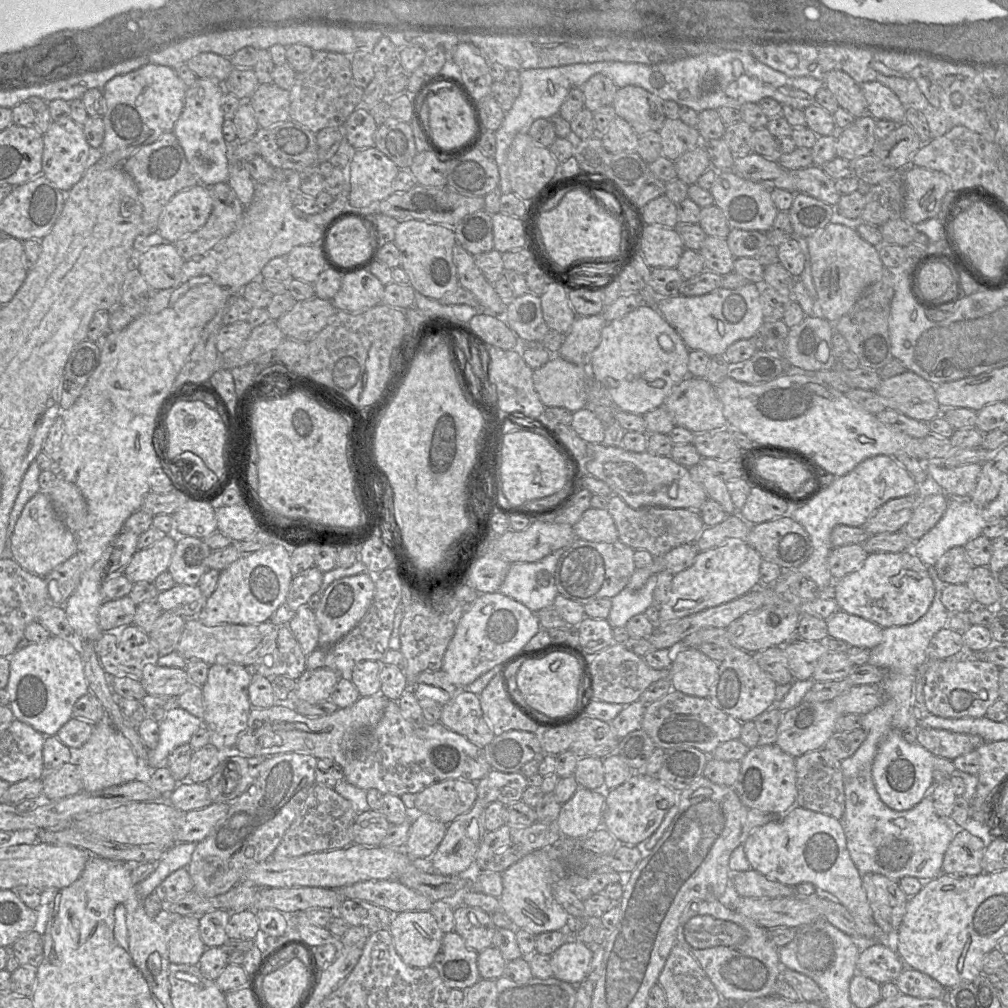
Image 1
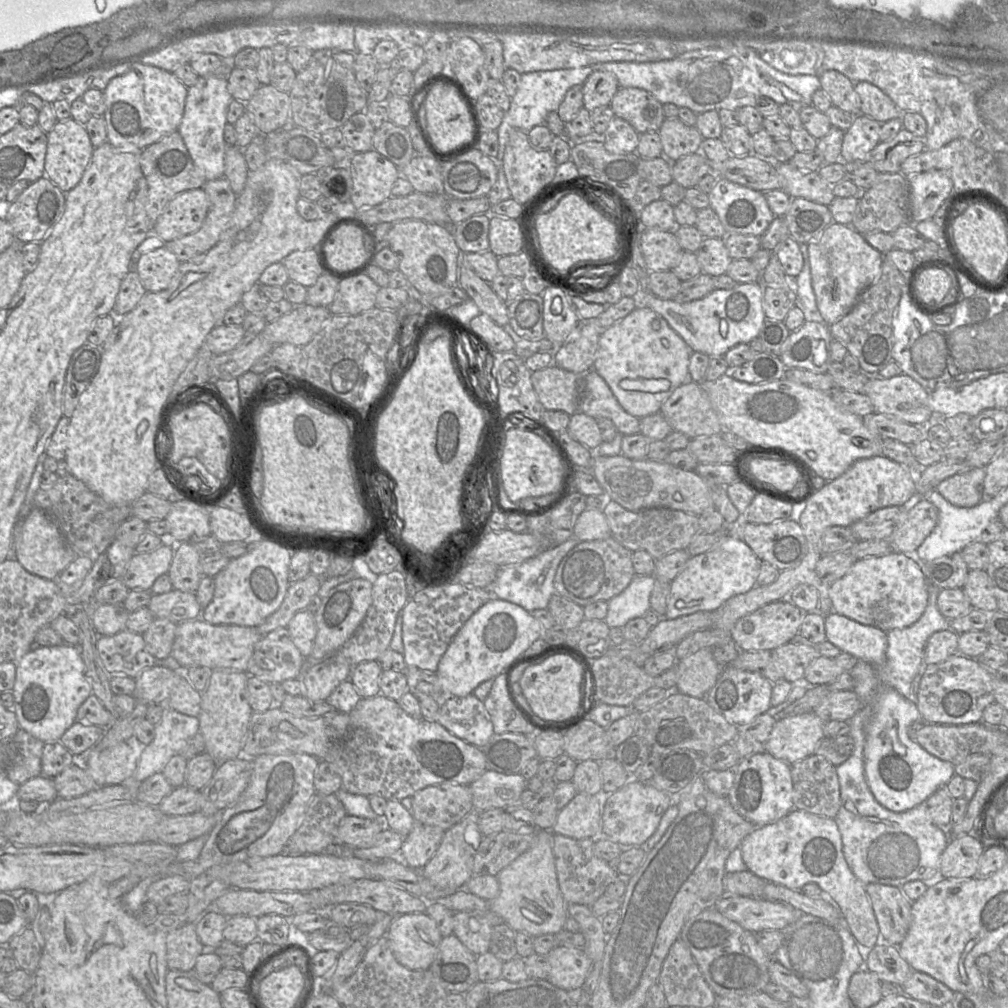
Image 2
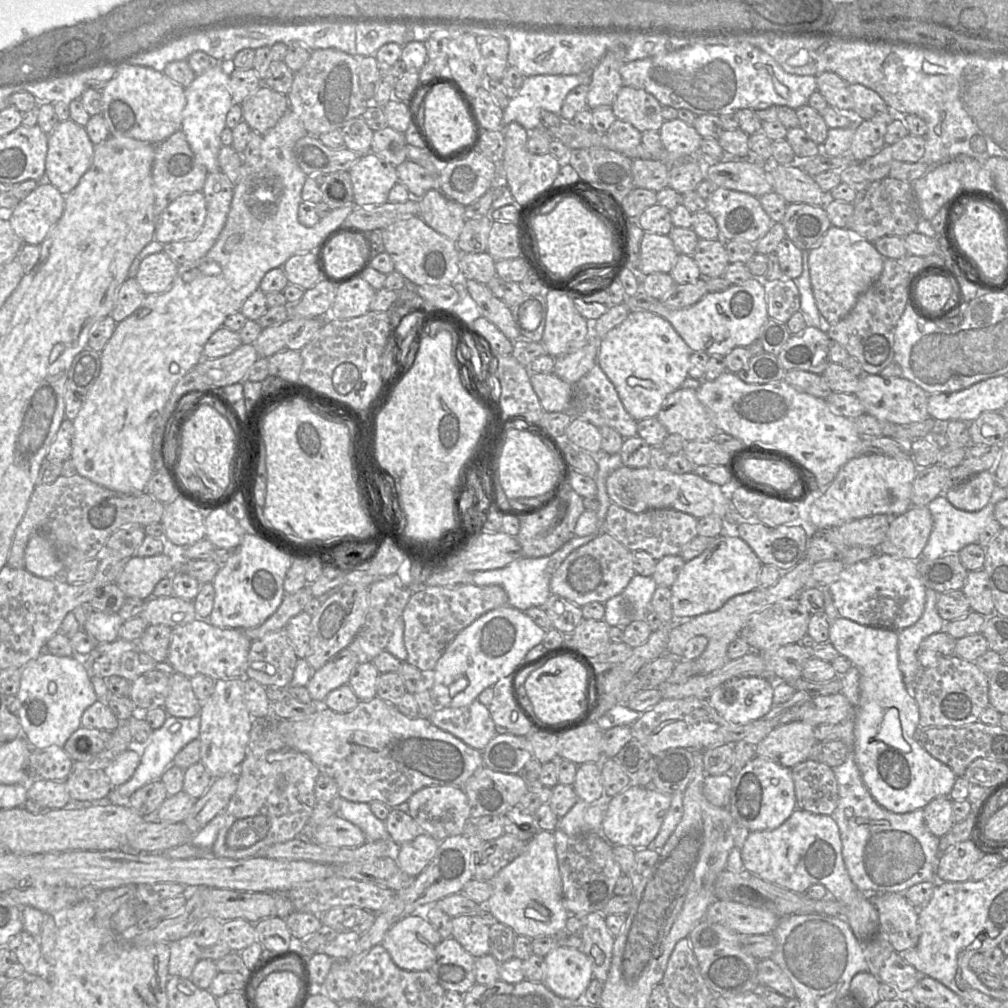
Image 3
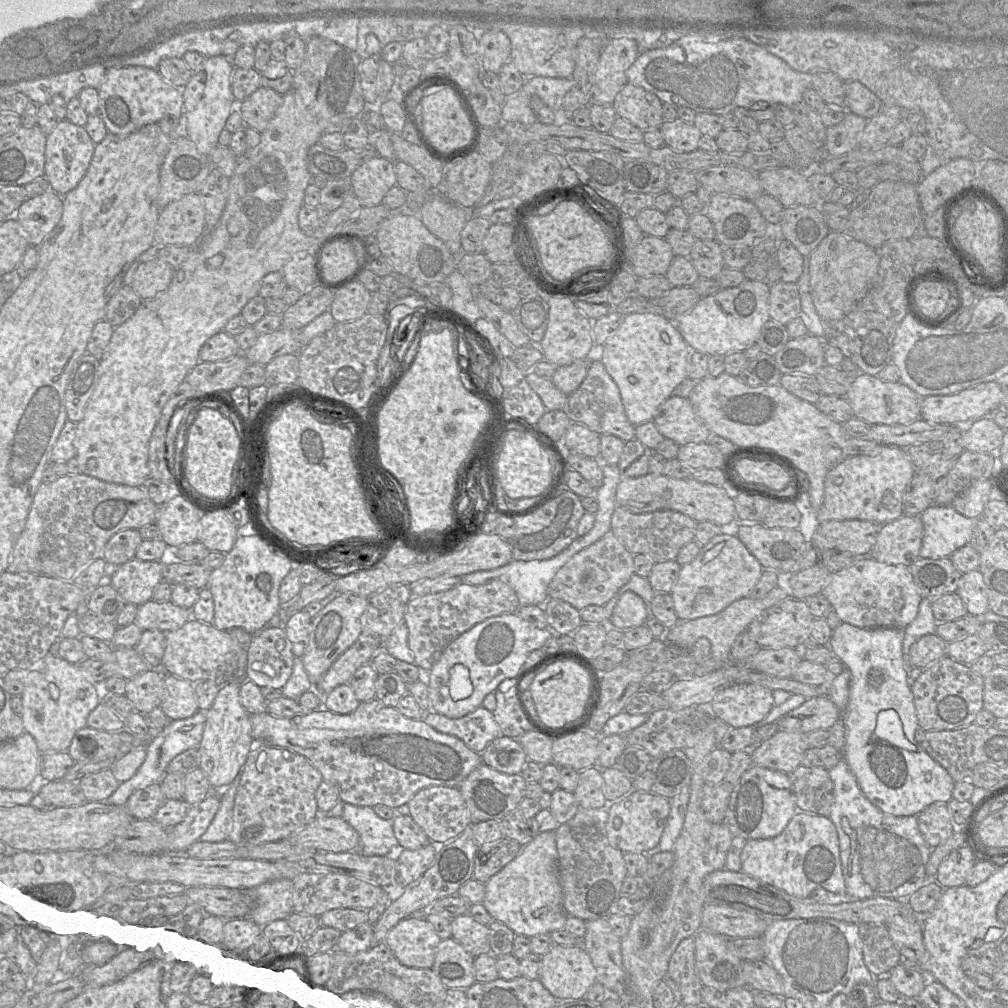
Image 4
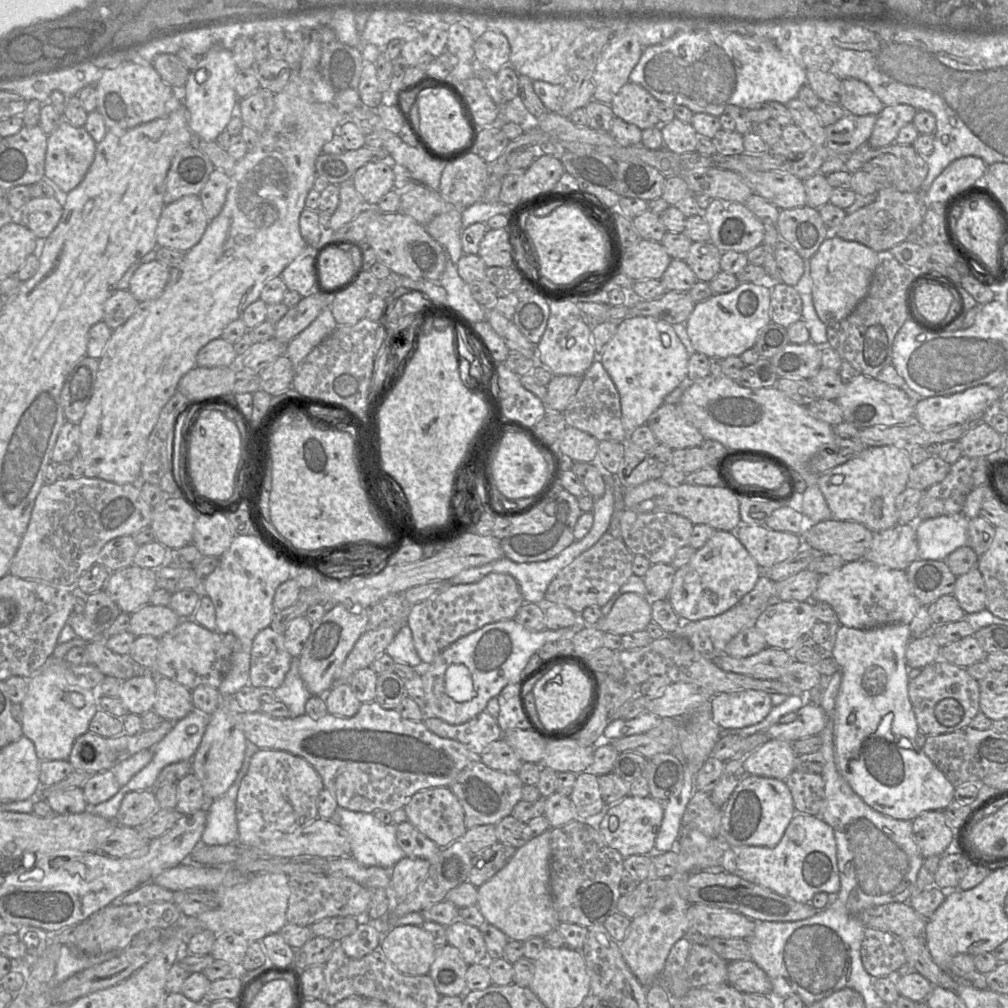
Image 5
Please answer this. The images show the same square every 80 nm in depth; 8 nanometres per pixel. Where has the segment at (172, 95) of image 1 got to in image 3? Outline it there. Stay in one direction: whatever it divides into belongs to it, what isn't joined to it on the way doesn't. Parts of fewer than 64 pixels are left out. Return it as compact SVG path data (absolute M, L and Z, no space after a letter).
M123 64L117 67L116 76L102 90L103 111L109 136L132 138L135 140L159 144L181 130L183 110L186 105L185 88L170 80L163 72L141 66Z

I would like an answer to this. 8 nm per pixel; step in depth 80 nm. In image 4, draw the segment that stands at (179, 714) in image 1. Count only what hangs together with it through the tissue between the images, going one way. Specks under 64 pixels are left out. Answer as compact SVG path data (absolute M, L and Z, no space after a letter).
M198 711L192 717L180 720L169 720L166 726L160 731L154 732L151 739L145 746L146 759L135 775L126 782L120 783L116 791L106 801L117 807L124 807L129 797L138 790L159 783L166 774L166 769L170 762L184 751L198 747L201 743L205 721L206 711Z

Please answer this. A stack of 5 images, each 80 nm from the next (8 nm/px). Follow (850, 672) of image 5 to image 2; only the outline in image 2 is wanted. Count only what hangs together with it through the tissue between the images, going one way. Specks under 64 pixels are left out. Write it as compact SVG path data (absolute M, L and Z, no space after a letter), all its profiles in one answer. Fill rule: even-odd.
M835 612L825 615L825 632L826 640L842 652L876 667L884 664L888 645L887 632ZM882 687L868 725L864 748L864 772L875 799L885 808L904 812L945 787L955 775L954 766L923 749L908 736L909 727L921 722L918 707L893 688Z

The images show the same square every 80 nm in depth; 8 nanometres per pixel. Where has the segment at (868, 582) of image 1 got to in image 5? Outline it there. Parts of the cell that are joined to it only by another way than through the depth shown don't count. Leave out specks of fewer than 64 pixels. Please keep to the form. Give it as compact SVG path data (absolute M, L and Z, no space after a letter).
M866 559L846 562L840 569L822 575L811 601L830 604L838 616L838 622L855 629L909 625L921 606L906 571L877 565Z

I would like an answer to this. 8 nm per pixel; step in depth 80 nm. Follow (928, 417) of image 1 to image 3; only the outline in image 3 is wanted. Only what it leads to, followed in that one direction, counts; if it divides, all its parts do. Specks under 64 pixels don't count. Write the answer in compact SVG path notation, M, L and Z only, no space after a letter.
M864 374L860 377L859 388L855 394L865 407L866 414L881 421L907 425L924 421L929 417L928 399L930 395L903 376L884 378L879 374Z

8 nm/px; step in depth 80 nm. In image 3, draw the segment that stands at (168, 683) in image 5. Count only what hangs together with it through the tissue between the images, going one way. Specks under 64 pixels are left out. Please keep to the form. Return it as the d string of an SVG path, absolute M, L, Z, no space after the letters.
M170 673L169 691L164 703L168 716L192 718L200 715L202 703L197 699L190 678L176 673Z

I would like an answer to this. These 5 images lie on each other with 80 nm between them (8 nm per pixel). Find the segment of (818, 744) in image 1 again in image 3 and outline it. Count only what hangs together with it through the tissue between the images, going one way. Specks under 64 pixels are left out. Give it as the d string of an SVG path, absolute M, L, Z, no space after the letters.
M795 720L773 729L756 745L756 756L792 769L808 759L816 743L815 727Z

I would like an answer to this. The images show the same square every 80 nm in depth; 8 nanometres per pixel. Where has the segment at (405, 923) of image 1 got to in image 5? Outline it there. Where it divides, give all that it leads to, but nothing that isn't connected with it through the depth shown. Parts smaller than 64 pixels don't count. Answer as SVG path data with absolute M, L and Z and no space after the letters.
M392 926L383 935L379 949L392 965L406 975L427 975L436 946L421 926Z

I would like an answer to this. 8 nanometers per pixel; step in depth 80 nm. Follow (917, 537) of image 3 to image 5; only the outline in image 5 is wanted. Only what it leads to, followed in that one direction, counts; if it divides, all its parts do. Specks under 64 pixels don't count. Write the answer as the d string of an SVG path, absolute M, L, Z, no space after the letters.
M896 524L874 532L870 549L864 559L877 565L906 571L918 559L915 524Z

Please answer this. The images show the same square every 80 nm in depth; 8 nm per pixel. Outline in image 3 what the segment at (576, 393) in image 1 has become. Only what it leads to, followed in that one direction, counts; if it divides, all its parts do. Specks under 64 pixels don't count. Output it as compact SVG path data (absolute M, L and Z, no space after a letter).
M531 373L530 383L544 412L568 411L573 385L555 373Z

